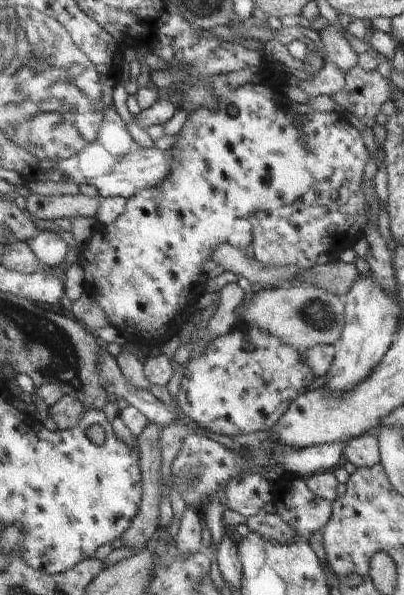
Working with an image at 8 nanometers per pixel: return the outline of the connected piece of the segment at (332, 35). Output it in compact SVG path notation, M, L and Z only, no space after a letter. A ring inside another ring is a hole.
M326 22L326 27L319 32L319 38L325 46L326 60L333 61L344 73L358 64L359 55L339 28Z

